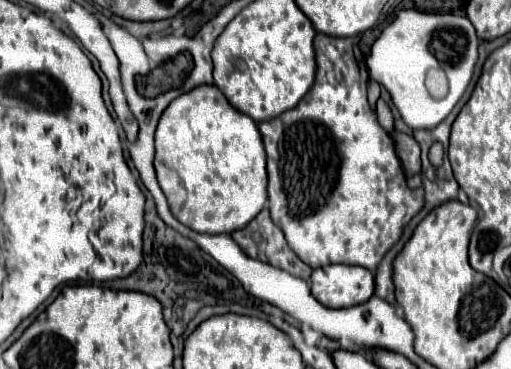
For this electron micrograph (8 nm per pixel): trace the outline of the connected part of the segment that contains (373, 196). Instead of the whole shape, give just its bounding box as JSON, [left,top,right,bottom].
[260,36,424,270]

